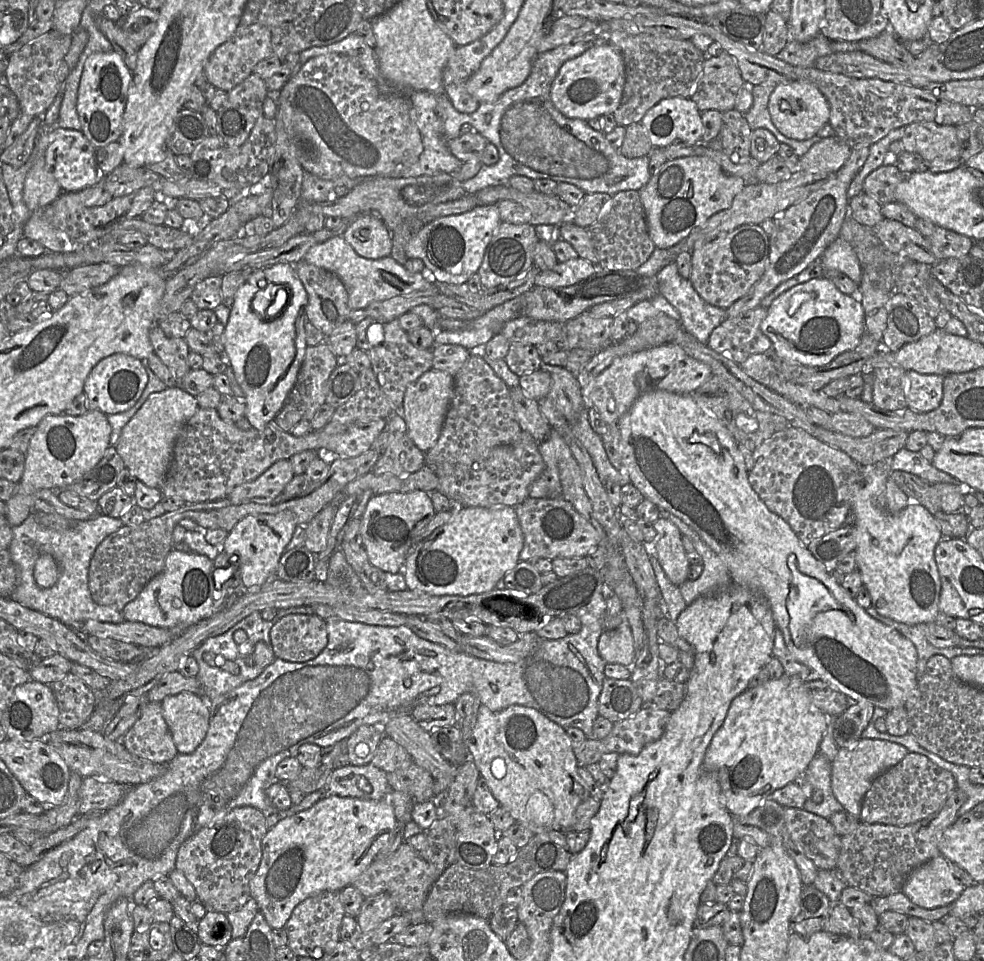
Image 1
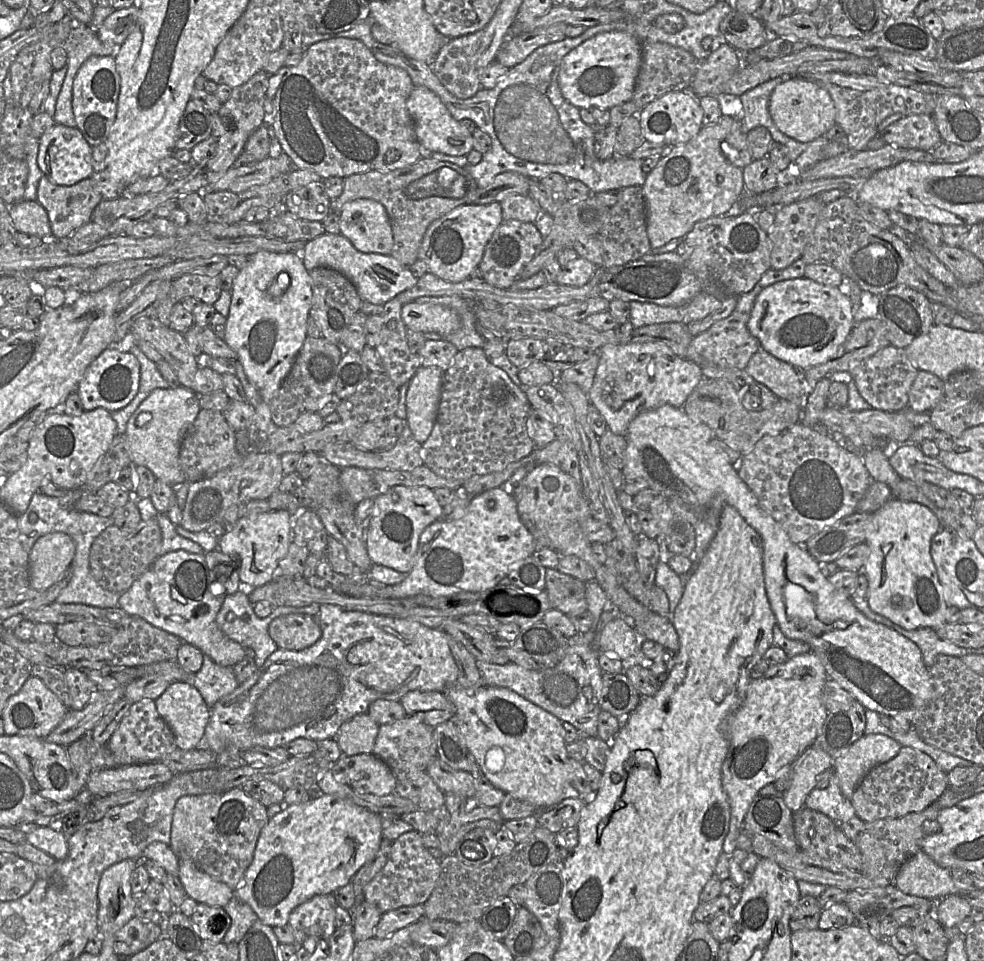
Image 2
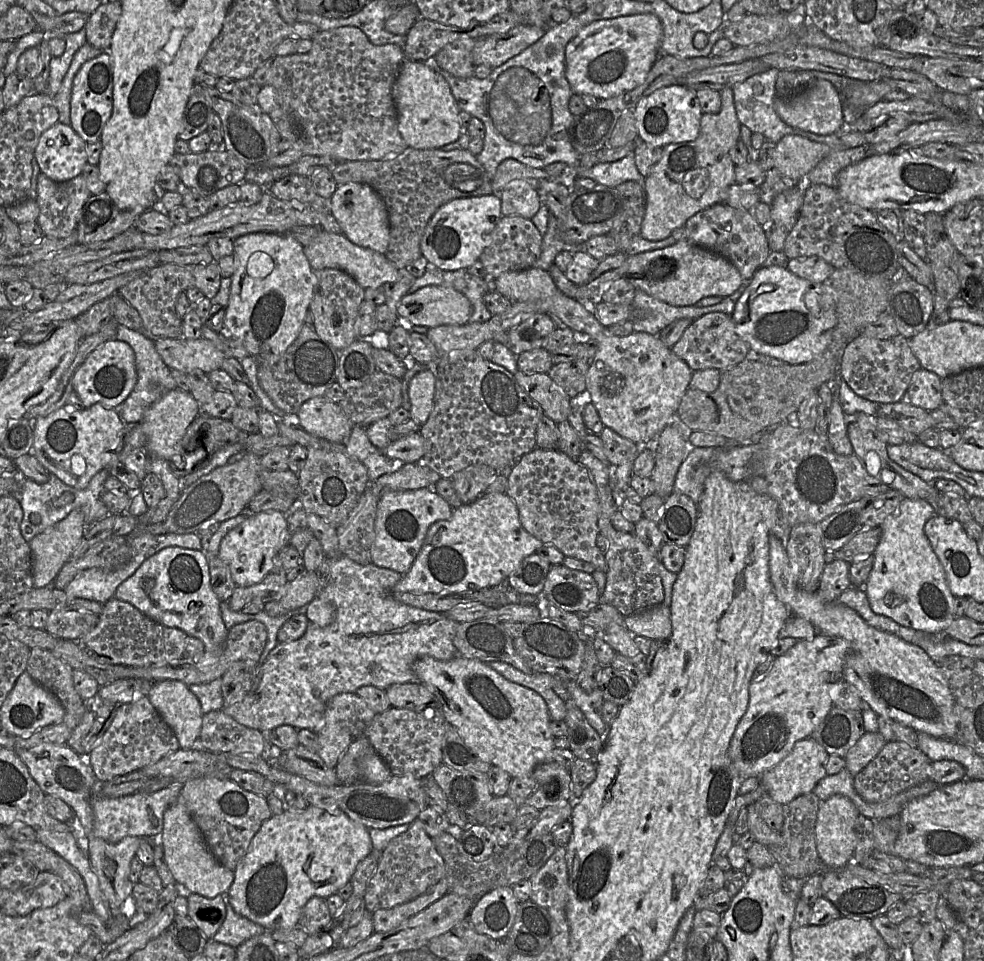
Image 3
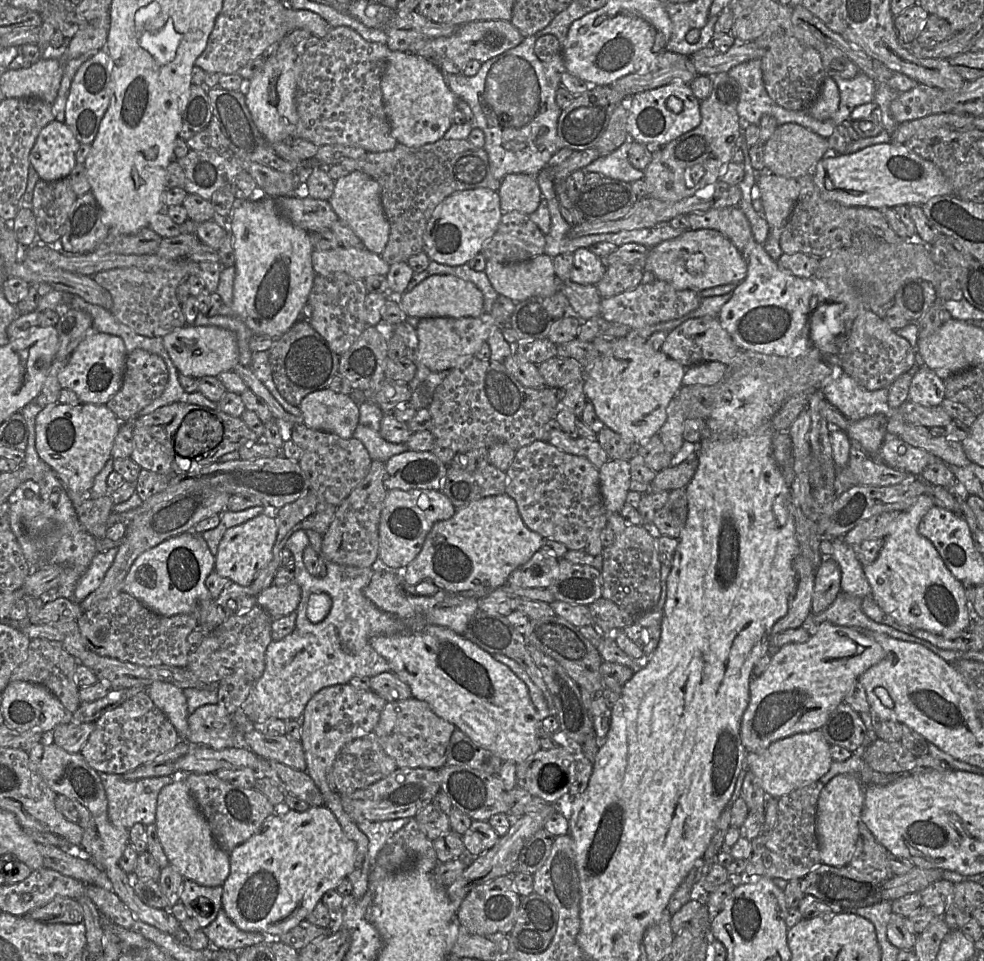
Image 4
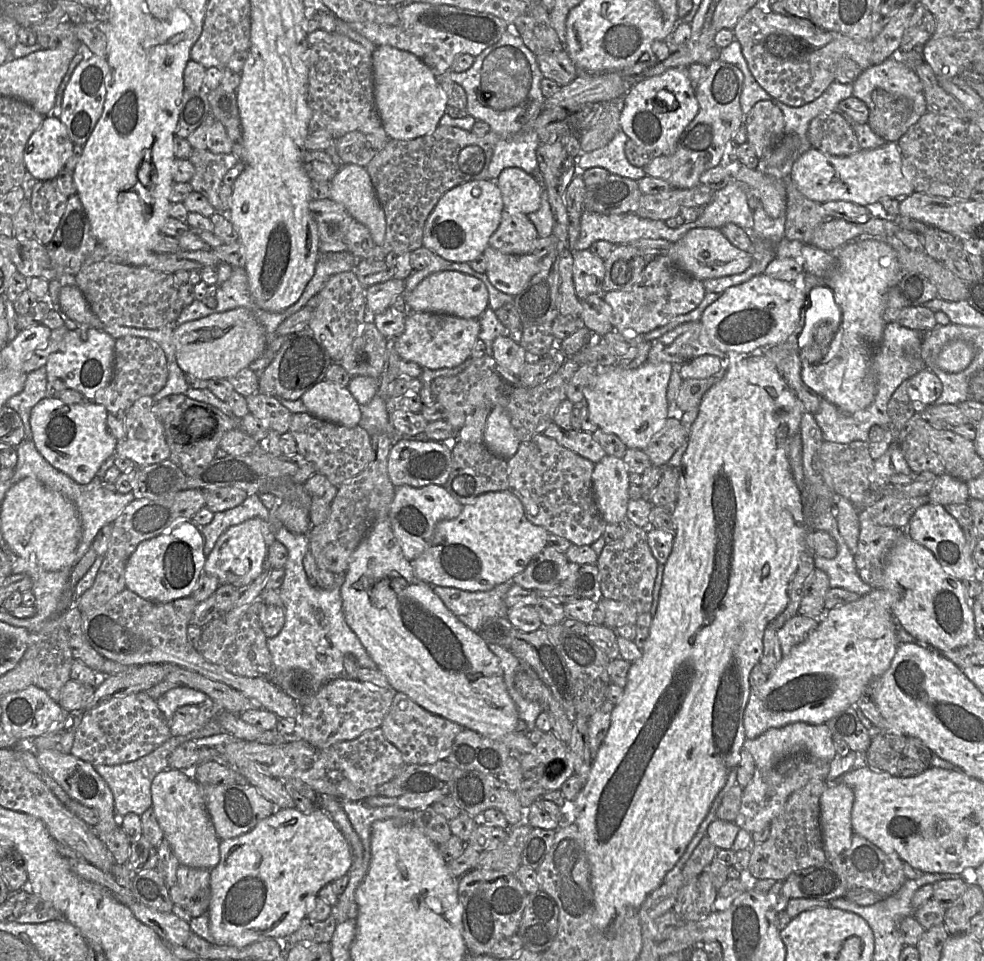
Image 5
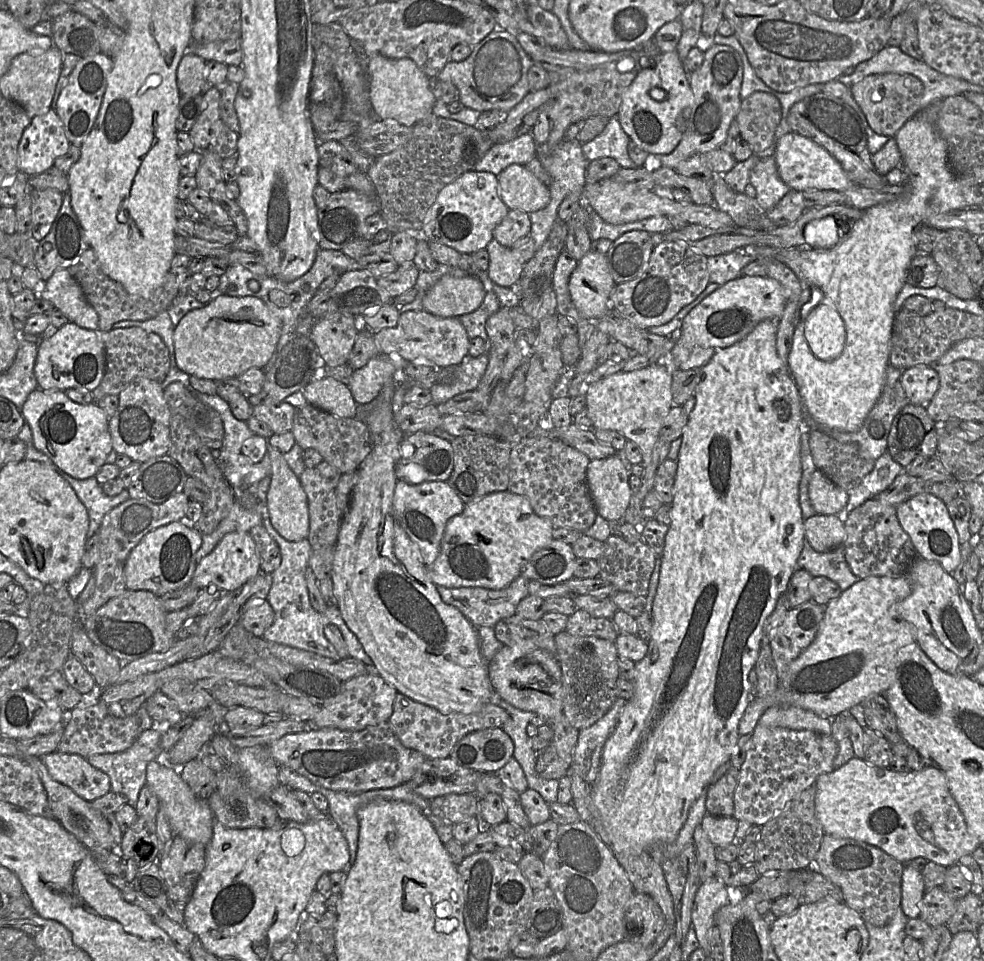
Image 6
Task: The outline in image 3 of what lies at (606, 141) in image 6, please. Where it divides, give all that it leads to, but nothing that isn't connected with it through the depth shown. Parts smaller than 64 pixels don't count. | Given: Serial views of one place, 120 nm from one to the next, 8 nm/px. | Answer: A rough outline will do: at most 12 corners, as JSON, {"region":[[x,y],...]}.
{"region":[[634,151],[615,162],[597,163],[579,177],[617,187],[626,181],[643,186]]}

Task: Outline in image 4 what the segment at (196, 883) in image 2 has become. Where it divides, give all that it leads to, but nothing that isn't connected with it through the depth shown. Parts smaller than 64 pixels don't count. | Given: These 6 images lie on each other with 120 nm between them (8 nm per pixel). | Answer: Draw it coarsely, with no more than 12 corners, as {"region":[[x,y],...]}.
{"region":[[185,781],[162,788],[156,826],[184,879],[223,886],[229,854]]}

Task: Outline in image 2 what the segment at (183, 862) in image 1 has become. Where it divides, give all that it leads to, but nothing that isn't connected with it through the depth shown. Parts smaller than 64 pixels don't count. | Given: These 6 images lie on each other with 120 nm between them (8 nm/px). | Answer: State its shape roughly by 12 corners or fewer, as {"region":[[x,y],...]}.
{"region":[[240,787],[184,795],[170,847],[235,891],[269,820]]}

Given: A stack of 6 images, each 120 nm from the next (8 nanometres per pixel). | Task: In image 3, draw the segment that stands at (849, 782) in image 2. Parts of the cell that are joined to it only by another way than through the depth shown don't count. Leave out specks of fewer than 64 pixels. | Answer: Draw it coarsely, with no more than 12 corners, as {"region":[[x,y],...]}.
{"region":[[866,732],[844,756],[855,777],[886,742],[879,732]]}

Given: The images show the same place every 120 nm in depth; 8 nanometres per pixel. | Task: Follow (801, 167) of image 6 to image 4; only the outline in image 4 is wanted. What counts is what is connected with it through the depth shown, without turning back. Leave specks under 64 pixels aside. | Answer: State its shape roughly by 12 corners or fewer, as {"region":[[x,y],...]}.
{"region":[[891,141],[828,154],[825,199],[885,210],[952,194],[934,163]]}

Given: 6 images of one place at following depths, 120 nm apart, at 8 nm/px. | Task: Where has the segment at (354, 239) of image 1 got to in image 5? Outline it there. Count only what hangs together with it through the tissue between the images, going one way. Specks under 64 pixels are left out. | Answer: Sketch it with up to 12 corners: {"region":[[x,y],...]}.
{"region":[[340,166],[329,198],[343,205],[382,246],[385,213],[369,173]]}

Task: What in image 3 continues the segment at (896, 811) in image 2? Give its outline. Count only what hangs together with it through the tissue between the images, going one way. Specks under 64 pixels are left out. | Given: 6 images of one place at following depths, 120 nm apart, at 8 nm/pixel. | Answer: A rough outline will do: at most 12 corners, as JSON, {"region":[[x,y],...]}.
{"region":[[888,741],[854,777],[879,803],[929,780],[932,760]]}

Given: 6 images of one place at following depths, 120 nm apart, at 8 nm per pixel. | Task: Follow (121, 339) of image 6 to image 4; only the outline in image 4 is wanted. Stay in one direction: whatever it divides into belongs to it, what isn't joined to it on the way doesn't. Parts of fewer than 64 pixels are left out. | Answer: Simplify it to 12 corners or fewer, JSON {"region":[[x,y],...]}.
{"region":[[143,349],[127,355],[118,392],[106,403],[134,421],[168,383],[164,360]]}

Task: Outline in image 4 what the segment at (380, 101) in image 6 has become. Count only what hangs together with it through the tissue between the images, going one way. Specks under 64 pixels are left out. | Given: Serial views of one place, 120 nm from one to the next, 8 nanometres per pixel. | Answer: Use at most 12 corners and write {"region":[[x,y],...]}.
{"region":[[391,51],[380,86],[391,134],[442,139],[457,98],[443,73]]}

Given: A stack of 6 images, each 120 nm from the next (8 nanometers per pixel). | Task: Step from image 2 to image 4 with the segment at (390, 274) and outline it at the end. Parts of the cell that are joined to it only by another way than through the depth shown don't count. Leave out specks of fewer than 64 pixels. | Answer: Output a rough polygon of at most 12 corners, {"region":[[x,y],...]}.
{"region":[[367,249],[314,250],[316,274],[357,280],[386,276],[390,265]]}

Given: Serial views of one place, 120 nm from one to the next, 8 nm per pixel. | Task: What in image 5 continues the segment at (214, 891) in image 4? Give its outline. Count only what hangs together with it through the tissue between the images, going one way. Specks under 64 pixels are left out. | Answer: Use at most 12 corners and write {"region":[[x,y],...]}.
{"region":[[179,865],[169,889],[192,918],[207,913],[210,871]]}

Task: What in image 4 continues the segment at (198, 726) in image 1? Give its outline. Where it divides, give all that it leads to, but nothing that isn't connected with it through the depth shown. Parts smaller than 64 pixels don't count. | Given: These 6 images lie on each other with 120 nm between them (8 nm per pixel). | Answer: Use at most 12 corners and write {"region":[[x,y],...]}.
{"region":[[154,682],[145,692],[187,740],[189,712],[183,690]]}

